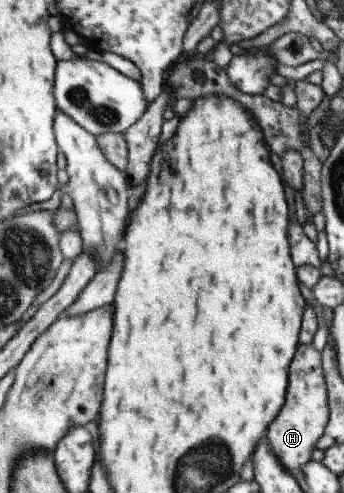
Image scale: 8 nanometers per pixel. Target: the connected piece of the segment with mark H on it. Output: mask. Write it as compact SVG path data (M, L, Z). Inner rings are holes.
M298 344L289 363L287 388L279 414L269 424L264 439L279 464L292 473L311 461L315 444L324 433L328 420L326 385L321 356L311 344Z

